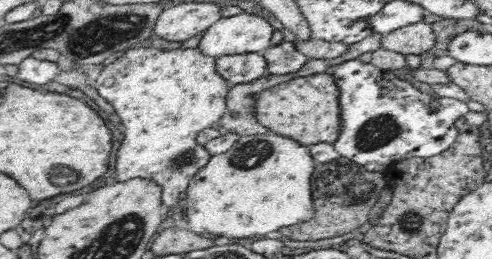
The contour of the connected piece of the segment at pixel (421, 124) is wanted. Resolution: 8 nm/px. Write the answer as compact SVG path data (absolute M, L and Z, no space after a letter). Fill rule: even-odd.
M359 59L346 60L332 67L333 71L330 75L339 91L339 109L341 110L339 136L333 142L334 149L341 157L365 167L369 172L386 174L387 168L400 161L416 157L429 159L441 155L445 149L453 146L460 134L456 123L470 112L469 106L463 102L447 97L434 100L425 92L413 87L413 84L397 77L395 71L386 71Z

